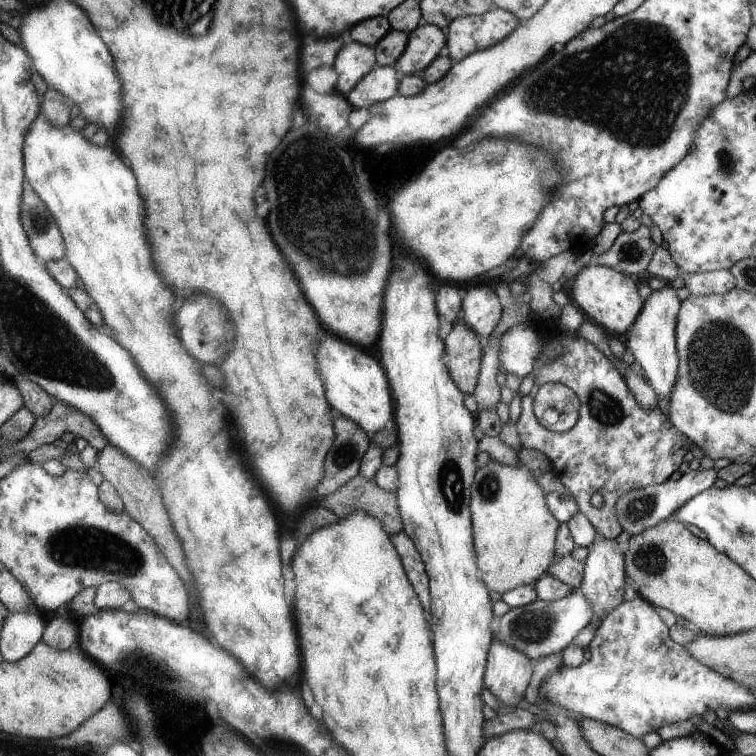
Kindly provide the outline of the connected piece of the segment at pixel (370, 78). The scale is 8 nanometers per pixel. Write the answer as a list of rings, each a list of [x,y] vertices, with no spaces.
[[[376,66],[362,78],[345,97],[354,110],[368,108],[376,102],[388,101],[399,93],[401,76],[395,66]]]

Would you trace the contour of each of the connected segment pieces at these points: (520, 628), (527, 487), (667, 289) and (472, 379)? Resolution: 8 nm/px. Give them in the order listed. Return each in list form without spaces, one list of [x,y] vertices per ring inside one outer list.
[[[572,588],[572,592],[564,596],[564,600],[537,599],[528,606],[508,610],[507,614],[498,618],[495,638],[508,642],[516,650],[523,651],[534,666],[540,658],[552,657],[552,654],[567,649],[594,617],[595,608],[592,607],[592,602],[588,602],[587,596],[580,588]]]
[[[490,460],[475,474],[471,486],[471,515],[474,523],[475,550],[478,554],[479,575],[488,590],[500,594],[518,586],[534,585],[551,567],[555,557],[555,542],[562,524],[552,515],[544,490],[532,478],[532,472],[524,466],[507,466]]]
[[[666,284],[662,290],[653,291],[648,296],[639,320],[631,330],[625,334],[623,340],[627,350],[632,352],[636,363],[642,368],[642,376],[652,386],[659,398],[666,398],[670,402],[672,388],[678,380],[679,355],[675,344],[676,318],[680,311],[681,301],[676,296],[672,285]]]
[[[459,320],[454,324],[450,334],[444,338],[451,378],[458,384],[463,394],[474,394],[480,362],[483,362],[480,337],[470,326]]]

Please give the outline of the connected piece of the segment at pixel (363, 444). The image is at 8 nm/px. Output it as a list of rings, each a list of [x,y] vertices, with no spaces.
[[[344,415],[336,418],[336,442],[327,455],[326,472],[316,489],[320,497],[338,493],[360,473],[364,454],[371,448],[371,438],[358,423]]]

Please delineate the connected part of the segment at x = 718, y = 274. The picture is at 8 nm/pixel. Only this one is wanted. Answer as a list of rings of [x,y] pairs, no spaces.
[[[716,270],[702,273],[680,274],[678,278],[684,280],[684,288],[690,295],[726,294],[736,289],[734,276],[729,270]]]

